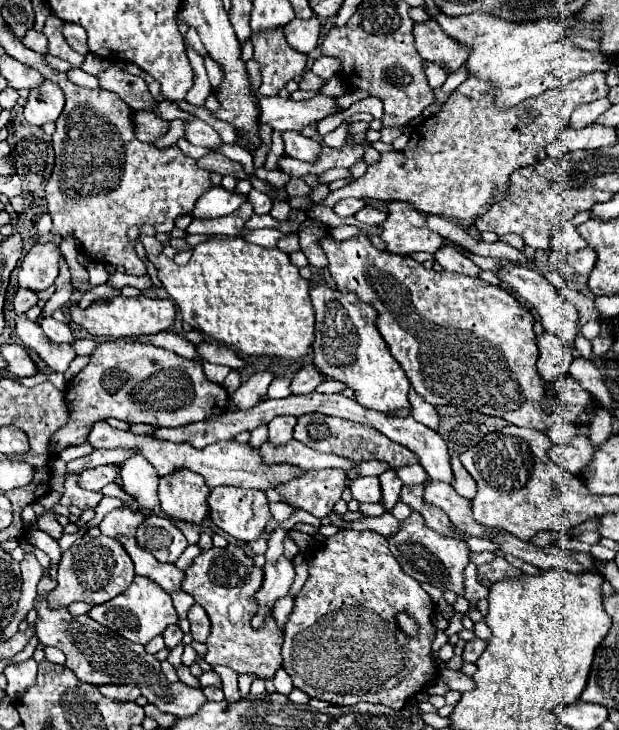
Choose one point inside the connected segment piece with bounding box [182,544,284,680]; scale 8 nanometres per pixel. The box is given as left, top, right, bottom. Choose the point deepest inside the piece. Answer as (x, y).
(223, 581)

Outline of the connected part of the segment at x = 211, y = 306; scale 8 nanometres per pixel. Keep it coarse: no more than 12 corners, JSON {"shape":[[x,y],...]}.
{"shape":[[140,236],[182,318],[248,356],[302,358],[310,284],[214,236],[178,266]]}

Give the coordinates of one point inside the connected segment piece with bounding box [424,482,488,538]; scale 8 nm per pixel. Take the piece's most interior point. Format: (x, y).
(444, 496)

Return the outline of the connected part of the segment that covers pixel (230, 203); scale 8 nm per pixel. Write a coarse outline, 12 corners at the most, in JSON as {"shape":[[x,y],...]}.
{"shape":[[208,188],[196,202],[192,218],[208,220],[232,214],[246,196]]}

